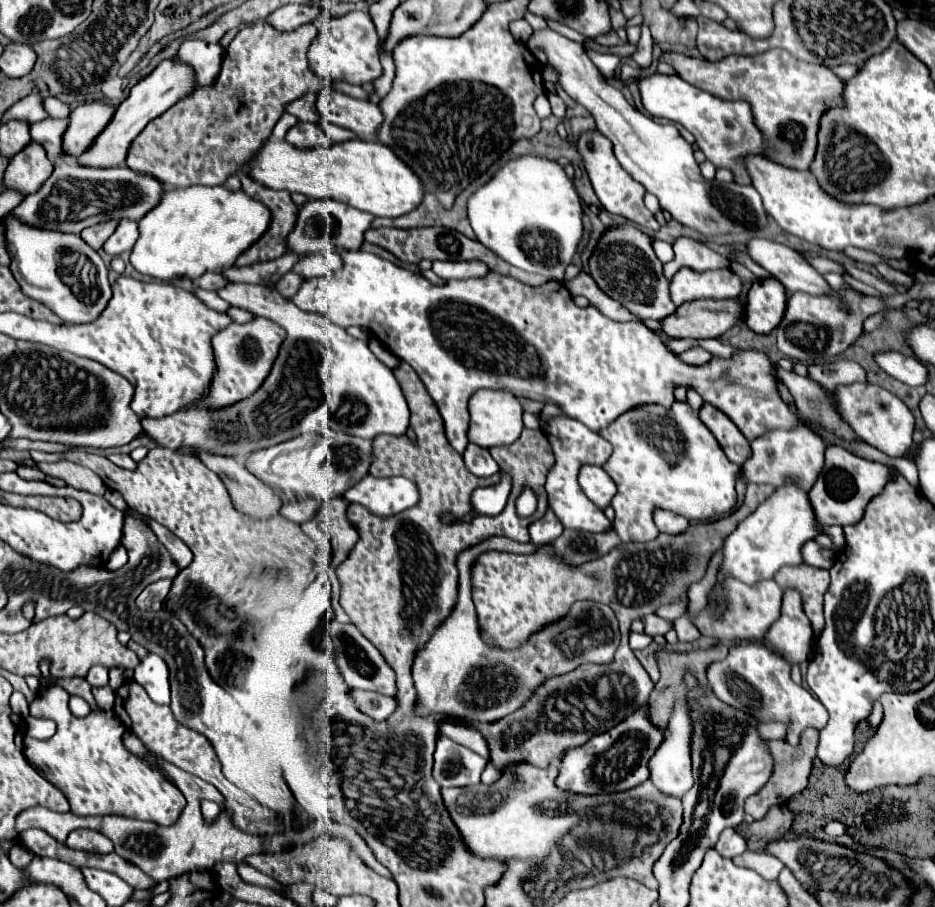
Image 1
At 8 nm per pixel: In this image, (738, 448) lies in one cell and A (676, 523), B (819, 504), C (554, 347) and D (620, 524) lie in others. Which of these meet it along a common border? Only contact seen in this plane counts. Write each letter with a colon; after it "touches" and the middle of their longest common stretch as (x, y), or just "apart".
A: apart
B: apart
C: touches (730, 419)
D: touches (717, 441)

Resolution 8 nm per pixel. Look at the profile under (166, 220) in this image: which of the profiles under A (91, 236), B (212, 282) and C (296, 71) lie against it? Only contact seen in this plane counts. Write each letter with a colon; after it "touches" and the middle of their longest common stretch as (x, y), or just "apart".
A: apart
B: touches (205, 272)
C: touches (193, 185)

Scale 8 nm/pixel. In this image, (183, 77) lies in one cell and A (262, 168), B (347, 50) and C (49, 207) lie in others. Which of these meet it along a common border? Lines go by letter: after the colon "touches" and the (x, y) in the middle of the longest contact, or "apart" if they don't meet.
A: apart
B: apart
C: touches (97, 167)

